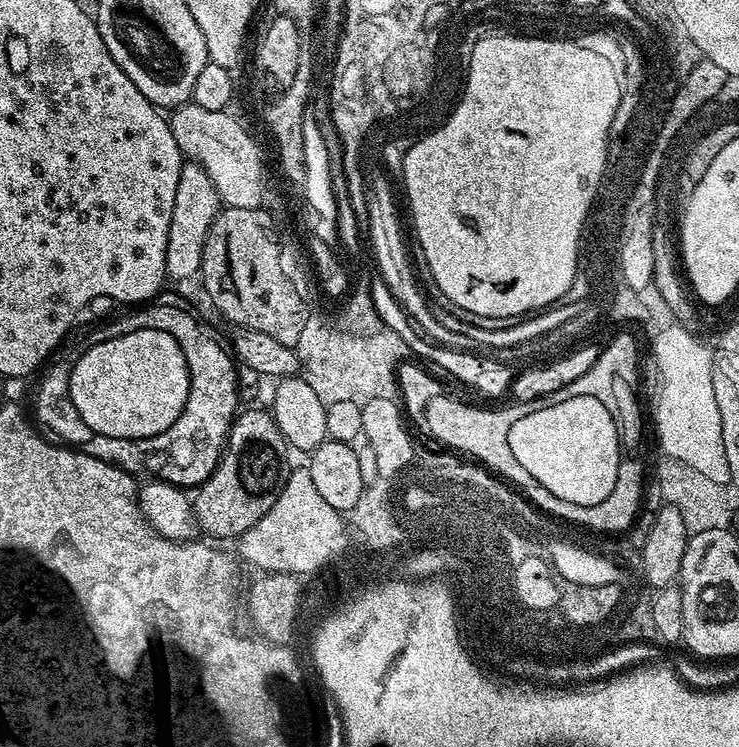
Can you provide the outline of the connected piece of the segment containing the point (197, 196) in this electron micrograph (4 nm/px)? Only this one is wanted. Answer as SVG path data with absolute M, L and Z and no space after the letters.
M185 163L180 169L178 194L174 198L174 214L168 231L166 246L166 273L169 277L177 276L184 280L187 276L196 276L200 271L204 243L208 237L208 227L212 219L221 211L222 201L216 193L206 170L201 164Z

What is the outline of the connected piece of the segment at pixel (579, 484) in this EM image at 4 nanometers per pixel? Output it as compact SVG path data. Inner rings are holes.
M564 398L560 408L548 408L548 412L520 420L512 428L512 448L516 448L520 464L540 476L546 490L575 506L595 508L618 487L622 476L620 436L612 412L604 412L596 400Z

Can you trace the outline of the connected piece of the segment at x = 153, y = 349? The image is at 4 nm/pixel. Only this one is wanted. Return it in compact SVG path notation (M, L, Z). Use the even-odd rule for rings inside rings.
M153 328L124 332L121 336L109 335L107 339L101 344L93 343L72 367L70 398L78 414L82 414L82 422L97 437L128 441L156 437L175 423L186 406L191 378L183 352L171 334Z

